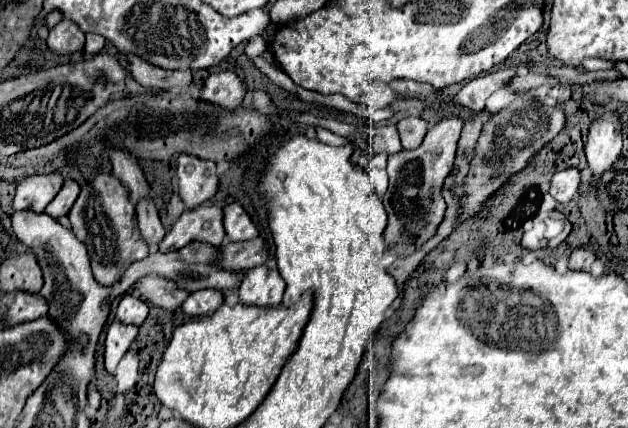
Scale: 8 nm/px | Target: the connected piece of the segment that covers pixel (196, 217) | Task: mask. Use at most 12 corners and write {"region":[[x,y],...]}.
{"region":[[226,201],[188,209],[160,243],[162,253],[190,241],[222,245]]}

